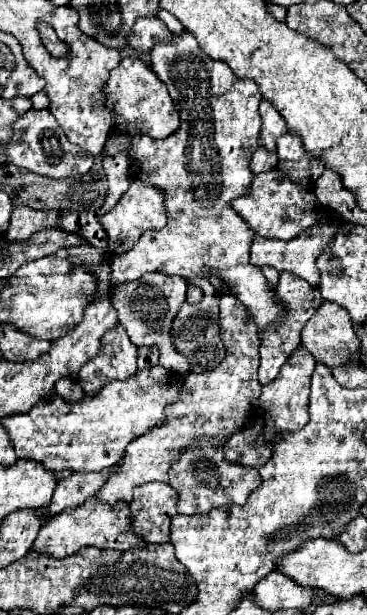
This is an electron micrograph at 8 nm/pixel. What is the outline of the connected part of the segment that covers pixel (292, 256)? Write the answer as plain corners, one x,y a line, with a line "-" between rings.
317,232
299,234
289,242
255,236
251,246
251,264
273,266
279,272
287,270
301,276
311,286
317,286
319,270
315,266
315,260
325,248
327,248
327,236

